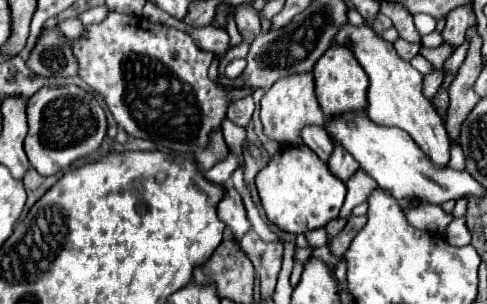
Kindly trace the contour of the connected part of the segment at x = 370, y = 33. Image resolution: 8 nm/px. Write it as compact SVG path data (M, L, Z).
M346 24L344 28L340 28L340 32L336 32L334 44L348 46L370 78L368 118L380 126L398 126L406 130L414 138L414 142L432 158L432 162L448 164L448 134L440 114L436 114L432 102L422 94L422 74L414 70L408 62L404 62L396 54L394 46L386 42L382 36L378 36L368 24Z

